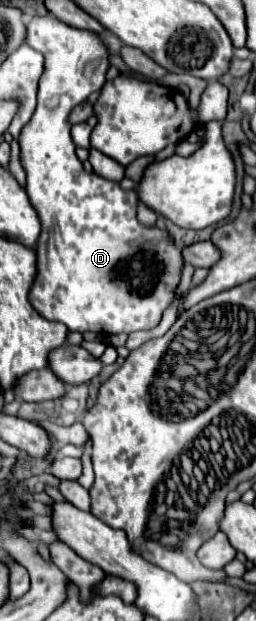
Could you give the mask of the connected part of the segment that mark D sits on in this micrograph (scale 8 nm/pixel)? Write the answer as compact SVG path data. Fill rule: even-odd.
M33 16L27 24L27 44L45 56L45 72L39 80L39 98L33 118L23 126L19 136L21 166L27 174L27 196L35 208L41 234L35 246L37 274L29 290L33 308L55 322L63 322L69 330L97 332L97 334L131 334L135 330L149 330L159 324L163 310L171 304L173 292L179 284L183 260L181 250L175 248L173 238L159 228L147 228L137 220L137 194L135 190L121 190L117 182L105 180L95 172L85 172L75 156L71 140L71 124L67 122L73 106L85 102L89 94L101 90L109 70L109 52L99 34L79 30L63 24L53 16ZM89 62L99 62L91 76L85 76Z

